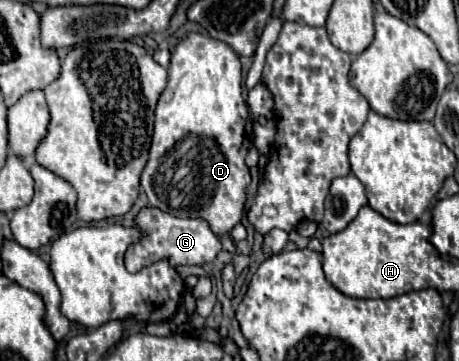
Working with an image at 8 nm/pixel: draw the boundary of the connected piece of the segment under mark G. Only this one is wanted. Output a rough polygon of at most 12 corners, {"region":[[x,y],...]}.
{"region":[[156,207],[134,217],[142,237],[124,265],[206,265],[222,251],[200,217]]}

